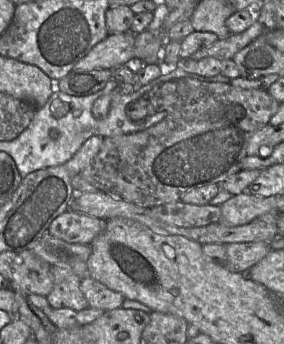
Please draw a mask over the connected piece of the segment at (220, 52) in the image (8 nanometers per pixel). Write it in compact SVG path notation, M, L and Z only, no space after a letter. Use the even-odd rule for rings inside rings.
M256 20L248 29L239 34L230 34L225 39L218 39L209 47L195 52L190 58L199 60L214 57L221 60L232 59L234 55L266 32L265 27Z

